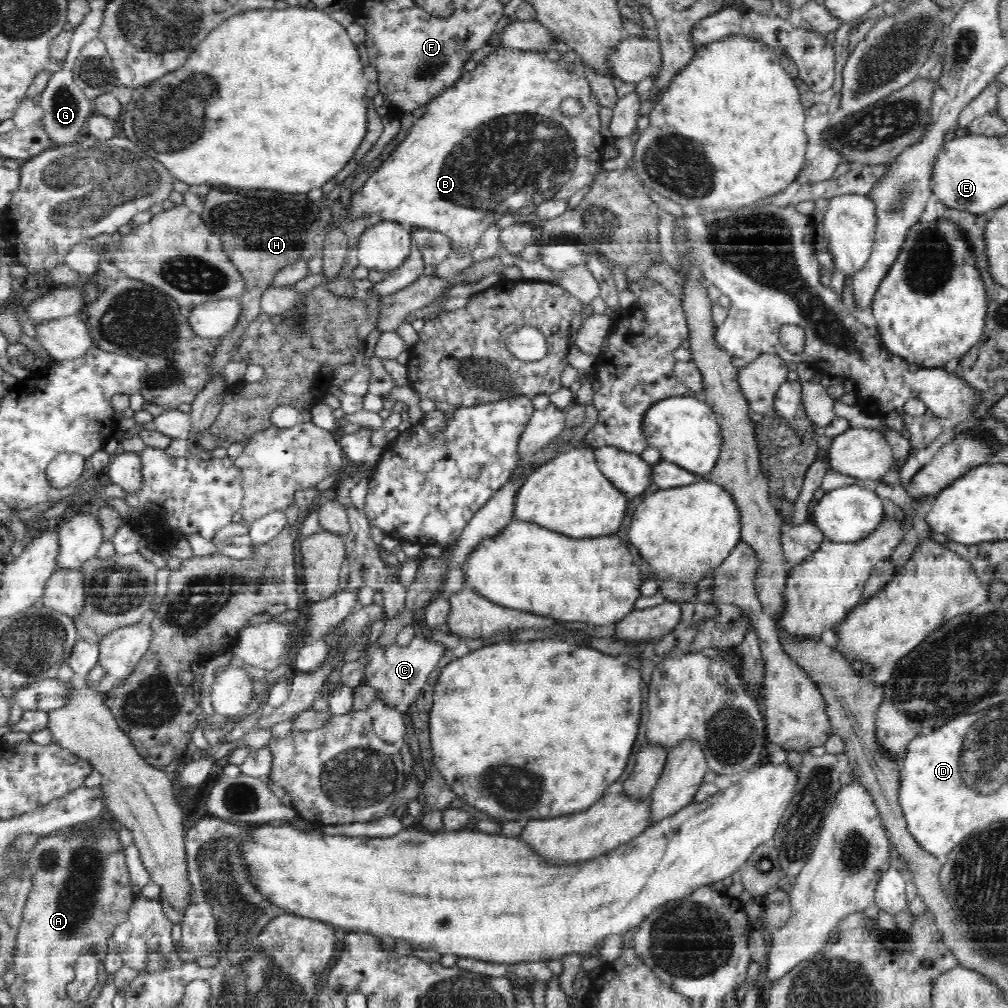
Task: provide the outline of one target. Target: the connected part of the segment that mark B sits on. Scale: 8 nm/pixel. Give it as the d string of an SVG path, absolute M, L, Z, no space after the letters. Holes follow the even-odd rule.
M509 47L493 49L479 63L473 64L472 70L467 69L462 78L458 79L458 82L455 82L448 87L448 90L444 90L442 94L427 104L424 115L414 122L406 137L389 154L387 160L383 160L380 167L372 173L372 176L355 190L347 208L346 221L356 220L360 216L371 216L373 223L391 220L400 224L410 224L411 227L417 226L418 228L437 230L448 236L453 250L472 252L480 242L482 232L494 225L494 222L497 222L501 215L513 214L514 212L519 212L522 215L530 214L544 201L550 199L568 200L573 195L581 195L588 189L594 182L596 175L602 171L602 150L606 142L602 132L600 132L599 111L601 108L600 101L592 92L590 82L587 81L585 64L574 50L568 50L564 55L560 55L555 48L550 48L550 50L518 50ZM566 98L575 98L582 104L582 112L578 116L569 118L562 113L560 104Z

